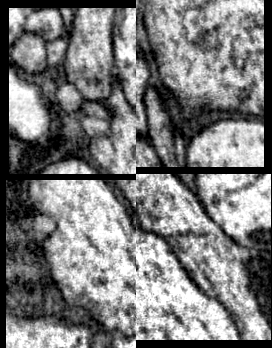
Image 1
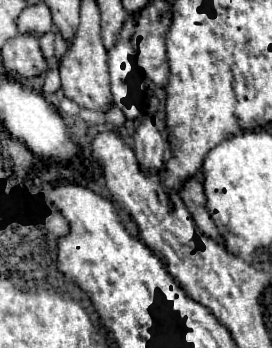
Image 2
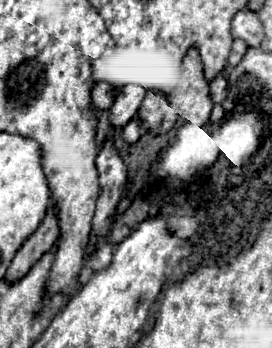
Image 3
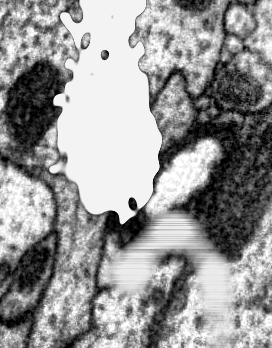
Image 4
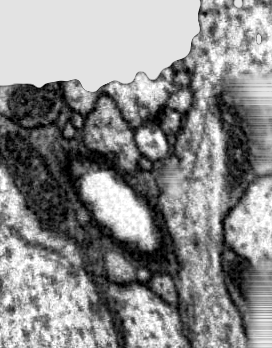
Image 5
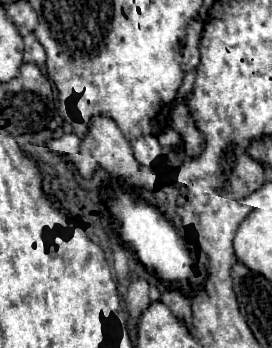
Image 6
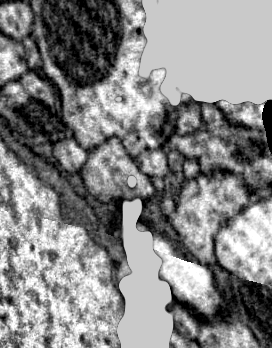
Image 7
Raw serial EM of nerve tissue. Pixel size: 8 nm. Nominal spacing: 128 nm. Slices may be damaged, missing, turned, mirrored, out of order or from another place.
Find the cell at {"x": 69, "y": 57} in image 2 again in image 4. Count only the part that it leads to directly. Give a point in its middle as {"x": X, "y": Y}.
{"x": 168, "y": 121}

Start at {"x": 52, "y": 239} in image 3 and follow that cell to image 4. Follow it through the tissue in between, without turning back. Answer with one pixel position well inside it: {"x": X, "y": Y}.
{"x": 34, "y": 271}

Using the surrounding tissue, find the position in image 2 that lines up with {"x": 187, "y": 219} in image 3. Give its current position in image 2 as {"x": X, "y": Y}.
{"x": 73, "y": 225}

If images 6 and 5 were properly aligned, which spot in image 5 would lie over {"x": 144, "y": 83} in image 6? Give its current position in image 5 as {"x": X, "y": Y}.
{"x": 154, "y": 86}

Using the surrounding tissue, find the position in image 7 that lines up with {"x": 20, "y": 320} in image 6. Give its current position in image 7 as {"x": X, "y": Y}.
{"x": 21, "y": 319}

